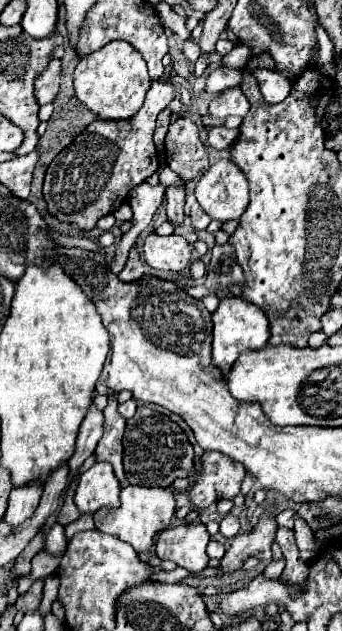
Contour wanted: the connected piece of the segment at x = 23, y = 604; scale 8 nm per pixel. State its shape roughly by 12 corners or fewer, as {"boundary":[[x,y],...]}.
{"boundary":[[42,580],[18,596],[18,612],[36,612],[42,600]]}

